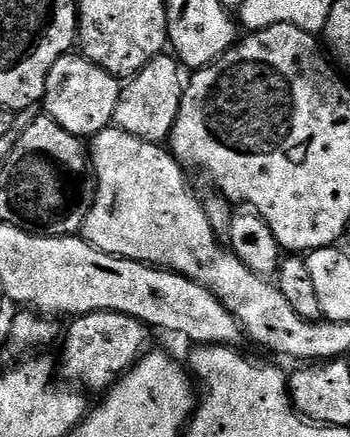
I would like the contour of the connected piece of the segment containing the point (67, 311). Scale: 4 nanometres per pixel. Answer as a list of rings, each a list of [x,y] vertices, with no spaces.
[[[80,235],[75,236],[39,236],[31,237],[31,260],[37,248],[37,305],[32,311],[50,318],[69,315],[69,318],[85,316],[89,312],[122,312],[134,316],[150,329],[162,328],[165,332],[174,332],[177,336],[186,336],[190,345],[220,344],[222,346],[240,345],[243,340],[241,323],[233,317],[231,310],[194,280],[181,276],[178,272],[162,270],[156,266],[141,264],[137,260],[124,260],[111,254],[103,254],[91,246]]]

